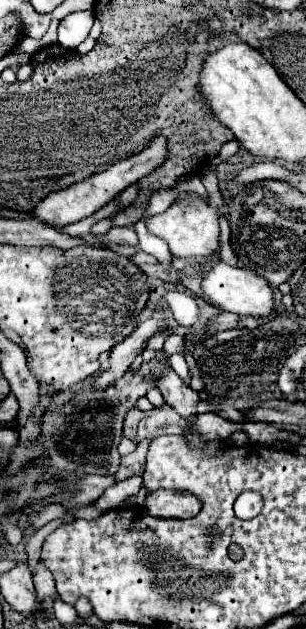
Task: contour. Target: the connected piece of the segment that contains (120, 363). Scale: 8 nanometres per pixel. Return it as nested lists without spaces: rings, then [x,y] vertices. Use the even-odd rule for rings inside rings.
[[[157,309],[125,341],[117,343],[109,351],[109,369],[103,369],[97,375],[93,375],[93,389],[101,389],[105,385],[111,385],[113,381],[117,381],[117,377],[125,375],[125,371],[129,369],[133,359],[145,349],[147,339],[151,335],[155,335],[159,329],[163,329],[163,327],[165,327],[165,315],[161,313],[161,309]]]

